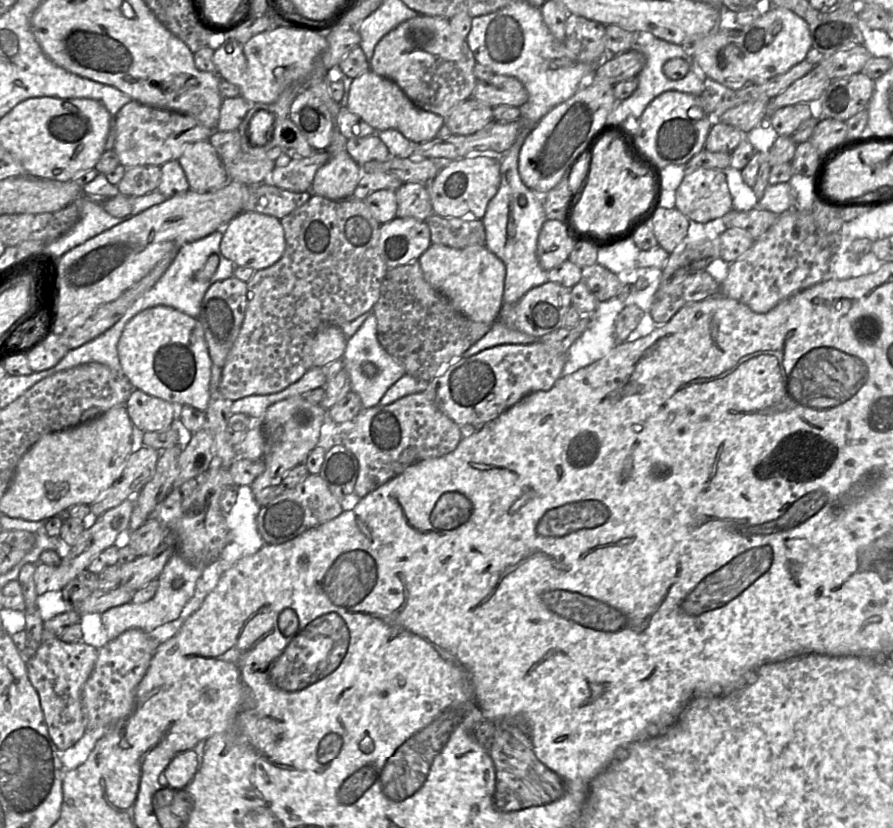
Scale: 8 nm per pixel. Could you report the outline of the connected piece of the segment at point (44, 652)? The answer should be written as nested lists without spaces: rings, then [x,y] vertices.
[[[60,638],[42,642],[26,663],[30,682],[37,691],[48,733],[59,751],[73,746],[86,731],[82,690],[93,672],[98,649],[84,642],[65,643]]]

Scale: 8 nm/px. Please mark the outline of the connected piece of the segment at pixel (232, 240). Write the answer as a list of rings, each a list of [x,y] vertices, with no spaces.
[[[243,211],[220,231],[223,233],[220,251],[236,267],[252,268],[255,271],[268,268],[280,260],[286,248],[283,226],[274,216]]]

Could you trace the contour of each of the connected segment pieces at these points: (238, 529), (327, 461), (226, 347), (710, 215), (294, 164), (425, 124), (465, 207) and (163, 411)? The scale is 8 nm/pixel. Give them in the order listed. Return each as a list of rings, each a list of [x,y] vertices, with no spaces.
[[[243,485],[237,488],[237,500],[230,512],[225,515],[230,534],[229,542],[223,549],[219,558],[204,568],[202,575],[196,582],[194,595],[186,603],[180,616],[176,620],[163,624],[149,633],[159,644],[163,644],[178,633],[185,620],[201,607],[205,598],[217,586],[224,572],[230,569],[240,559],[257,553],[266,544],[257,527],[257,517],[260,508],[261,506],[256,502],[250,485]]]
[[[338,444],[326,451],[318,474],[341,503],[346,495],[355,492],[358,473],[359,463],[356,456],[342,444]]]
[[[235,277],[215,282],[208,288],[202,299],[200,313],[197,319],[203,326],[205,340],[212,361],[210,394],[215,389],[219,389],[222,368],[241,329],[247,304],[247,283]]]
[[[698,168],[686,174],[676,190],[675,208],[689,221],[721,220],[732,210],[725,170]]]
[[[326,150],[315,151],[303,159],[292,159],[287,166],[276,166],[269,177],[269,181],[273,185],[290,192],[310,192],[317,171],[329,159],[330,154]]]
[[[370,69],[352,80],[346,107],[376,131],[395,129],[413,144],[431,141],[445,125],[442,116],[419,108],[396,83]]]
[[[470,155],[446,162],[437,176],[427,183],[433,213],[441,217],[482,219],[489,201],[496,195],[501,181],[499,156]]]
[[[135,389],[125,405],[133,426],[141,431],[166,431],[172,425],[174,406],[161,398]]]

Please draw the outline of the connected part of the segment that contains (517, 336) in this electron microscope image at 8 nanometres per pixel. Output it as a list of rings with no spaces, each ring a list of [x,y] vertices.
[[[495,321],[490,330],[463,354],[463,357],[470,357],[485,349],[503,344],[531,344],[540,342],[540,337],[510,329],[501,322]]]

